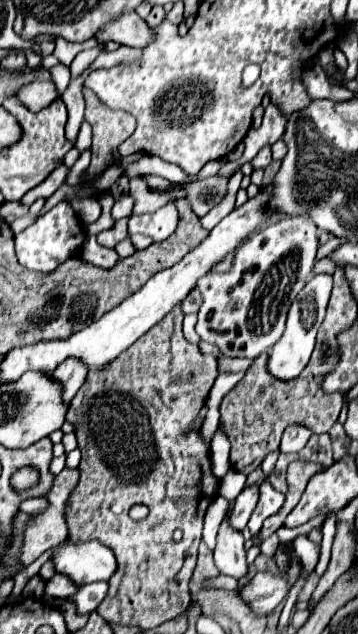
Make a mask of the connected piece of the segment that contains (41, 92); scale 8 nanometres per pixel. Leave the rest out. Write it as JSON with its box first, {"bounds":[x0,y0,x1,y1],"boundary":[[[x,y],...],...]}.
{"bounds":[16,81,58,111],"boundary":[[[32,81],[28,85],[22,85],[16,93],[16,97],[30,109],[30,111],[40,111],[48,107],[54,99],[58,99],[56,87],[52,81]]]}

